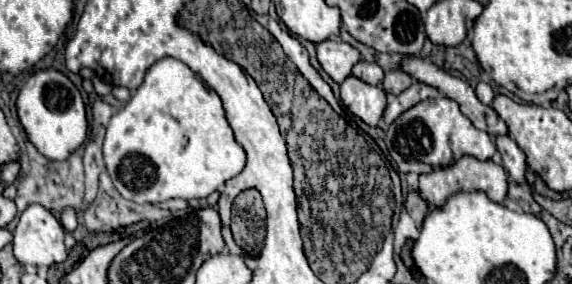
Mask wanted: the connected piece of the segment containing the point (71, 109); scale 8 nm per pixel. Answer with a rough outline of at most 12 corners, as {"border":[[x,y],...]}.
{"border":[[42,69],[18,93],[30,143],[62,161],[86,139],[76,85]]}

